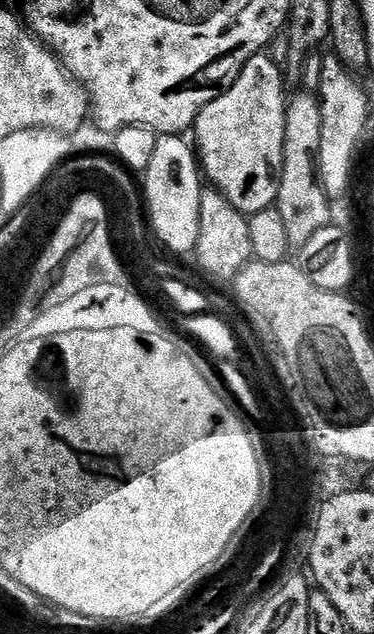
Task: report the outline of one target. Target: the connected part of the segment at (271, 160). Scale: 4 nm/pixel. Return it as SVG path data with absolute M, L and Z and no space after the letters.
M269 54L253 56L241 67L240 72L225 90L222 96L214 95L213 101L197 116L195 148L199 153L200 167L208 183L221 192L235 210L252 214L251 212L261 212L264 208L272 209L277 202L277 182L281 178L285 141L287 83L282 69Z

